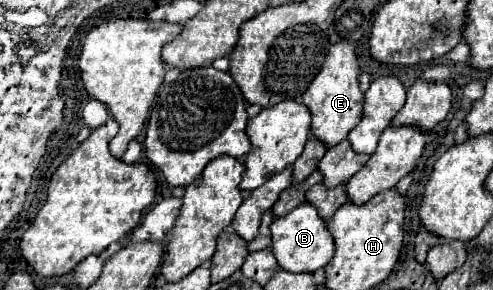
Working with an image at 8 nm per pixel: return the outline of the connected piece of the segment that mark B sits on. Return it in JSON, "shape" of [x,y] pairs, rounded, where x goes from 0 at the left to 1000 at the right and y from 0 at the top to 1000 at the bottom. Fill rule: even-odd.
{"shape":[[[625,703],[604,710],[576,752],[560,752],[548,772],[548,800],[552,800],[552,876],[564,917],[580,938],[596,945],[641,938],[673,897],[673,821],[665,821],[661,766]]]}

